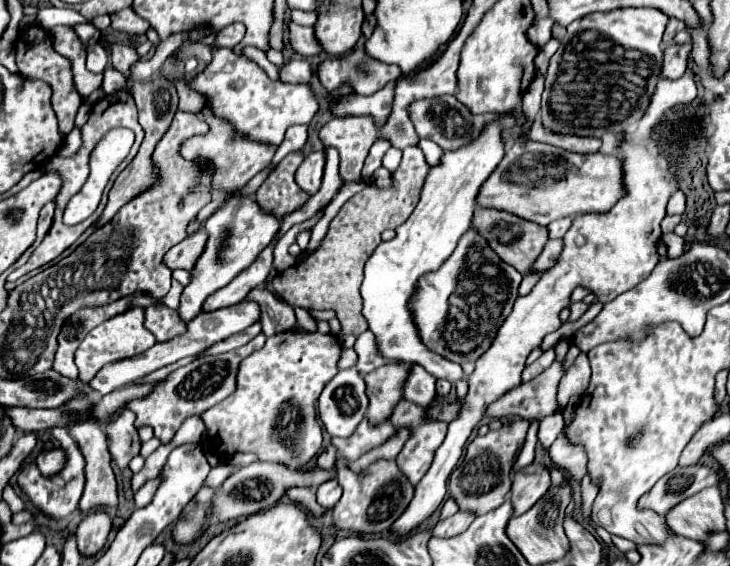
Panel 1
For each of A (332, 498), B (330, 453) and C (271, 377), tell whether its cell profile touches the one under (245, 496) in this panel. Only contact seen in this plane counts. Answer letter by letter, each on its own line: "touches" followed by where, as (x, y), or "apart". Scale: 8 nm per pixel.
A: touches (325, 481)
B: touches (325, 468)
C: touches (281, 462)

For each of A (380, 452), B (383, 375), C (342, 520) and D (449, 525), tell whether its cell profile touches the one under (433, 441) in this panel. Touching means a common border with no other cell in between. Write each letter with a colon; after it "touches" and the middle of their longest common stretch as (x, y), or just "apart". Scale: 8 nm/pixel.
A: touches (407, 439)
B: touches (394, 409)
C: touches (404, 474)
D: apart

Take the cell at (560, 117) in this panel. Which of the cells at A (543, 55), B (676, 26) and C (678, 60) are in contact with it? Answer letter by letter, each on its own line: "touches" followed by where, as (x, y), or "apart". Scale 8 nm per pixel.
A: touches (552, 56)
B: touches (663, 32)
C: touches (662, 62)

